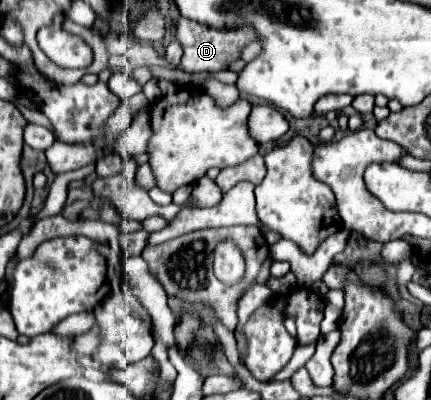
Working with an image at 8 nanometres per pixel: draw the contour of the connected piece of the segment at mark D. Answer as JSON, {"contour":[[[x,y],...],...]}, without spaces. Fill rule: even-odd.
{"contour":[[[178,18],[174,36],[184,50],[182,62],[178,64],[178,70],[182,70],[182,72],[218,72],[228,62],[238,58],[240,48],[244,48],[246,44],[250,44],[254,40],[254,32],[250,28],[238,28],[236,32],[224,32],[224,30],[212,30],[204,24],[198,24],[188,18]]]}

